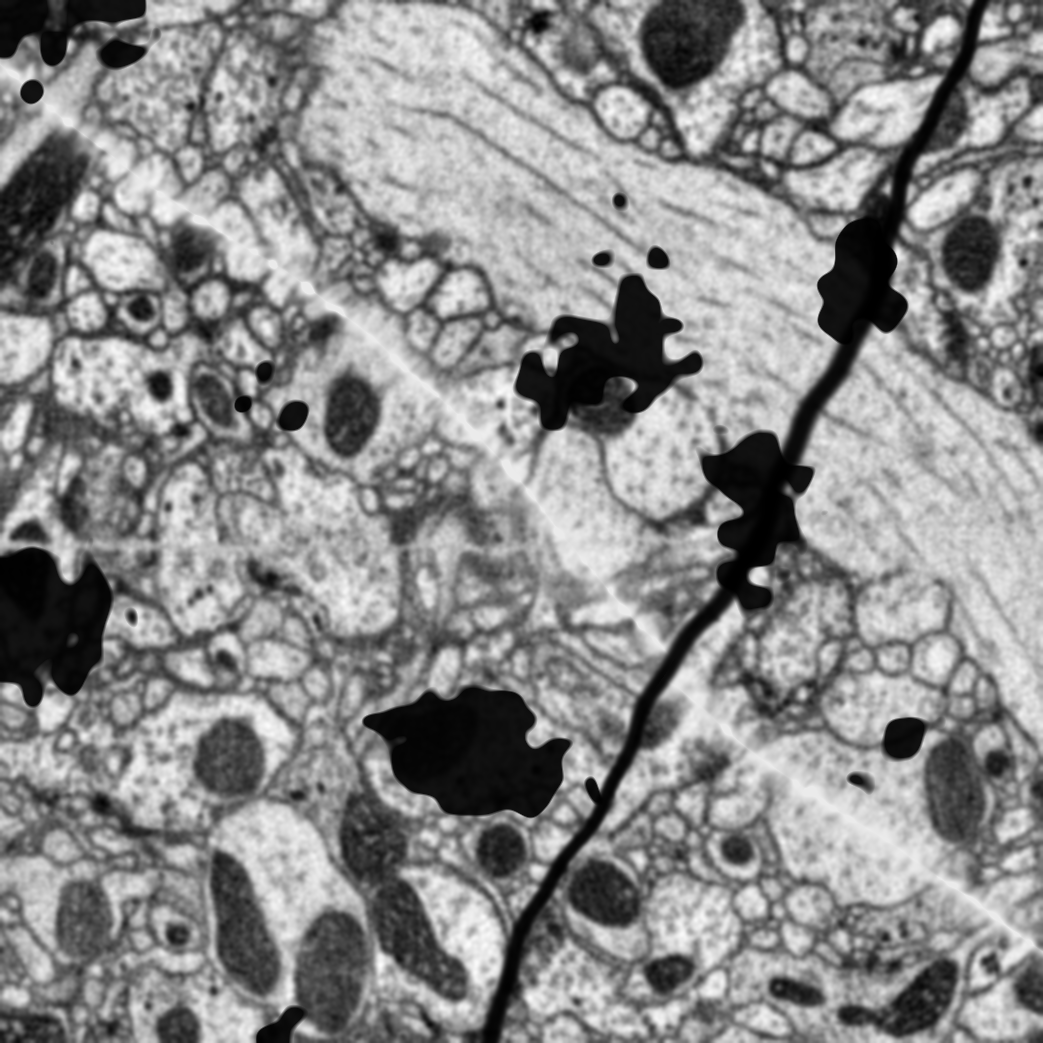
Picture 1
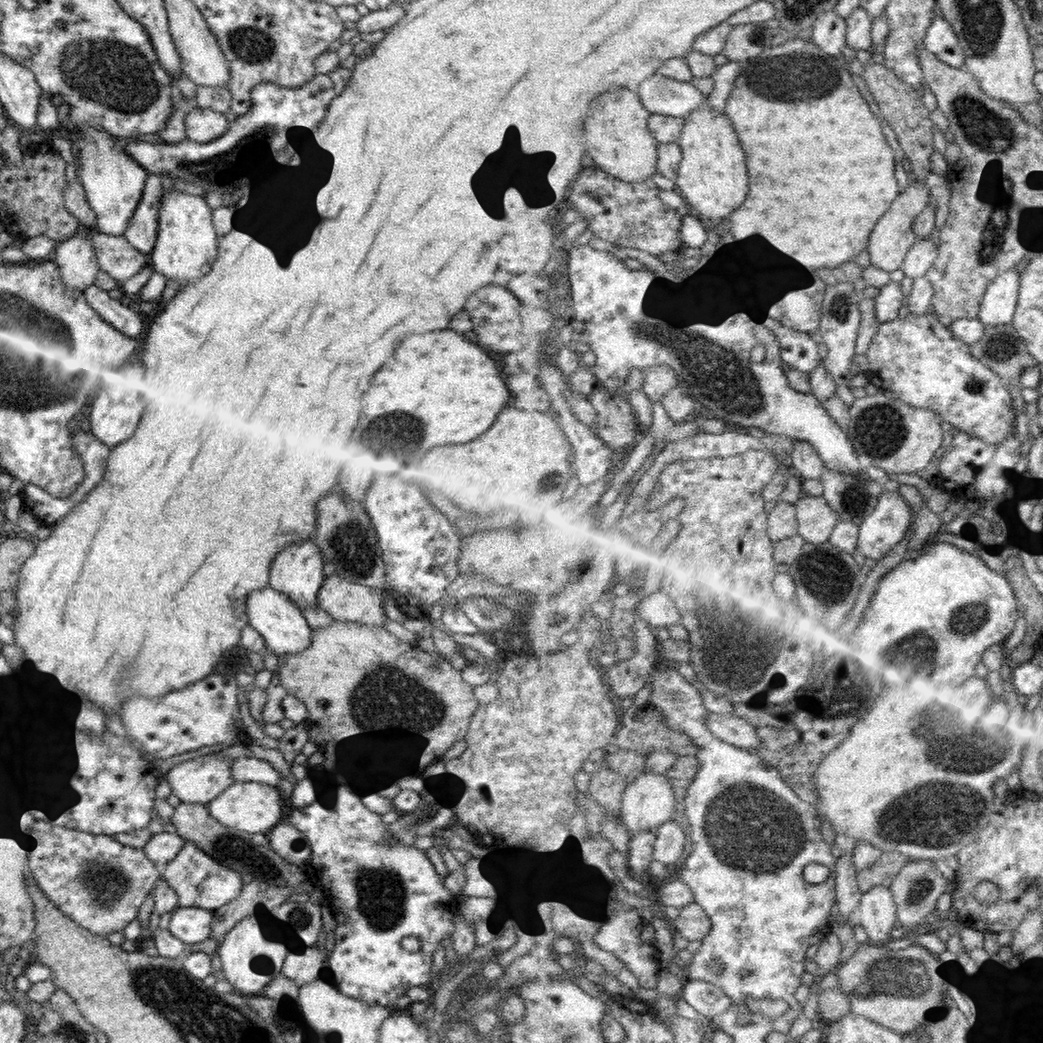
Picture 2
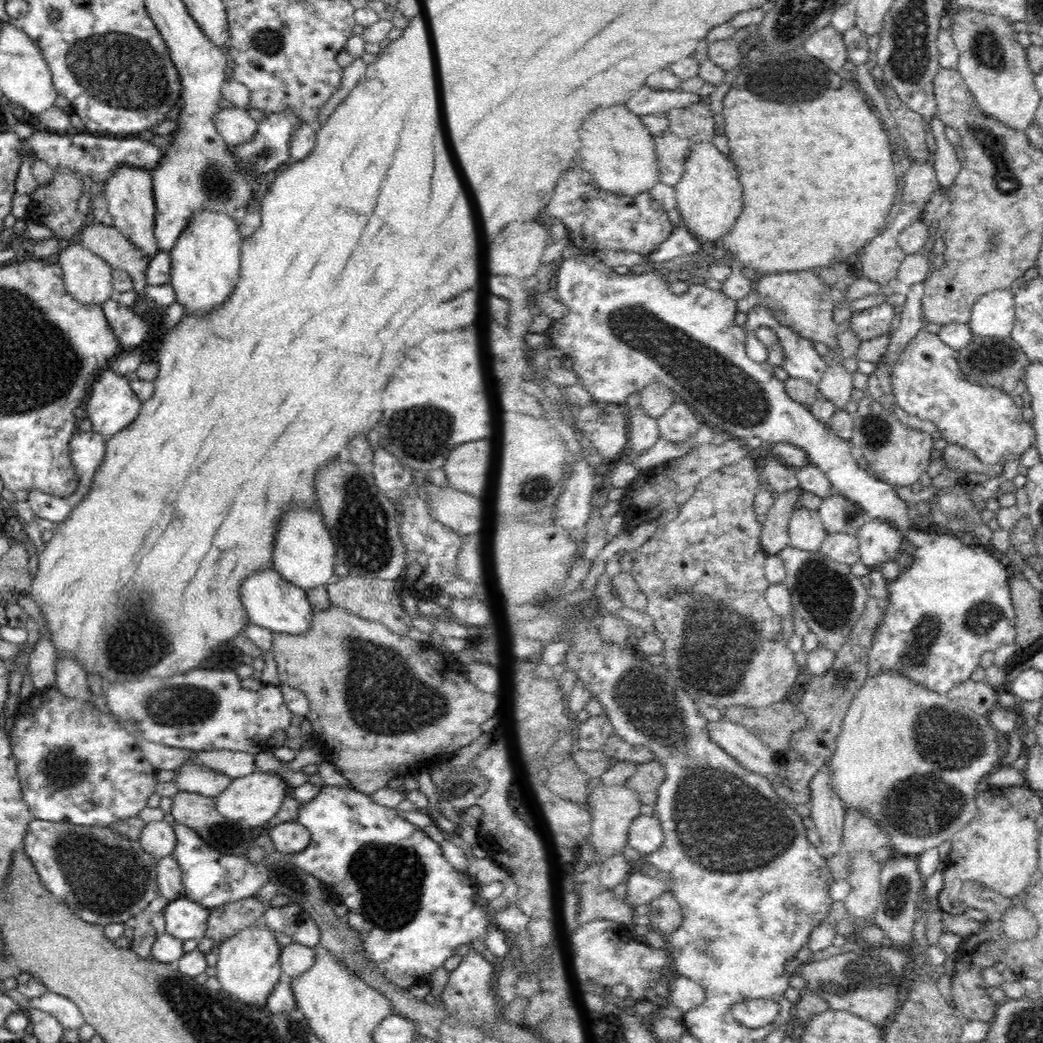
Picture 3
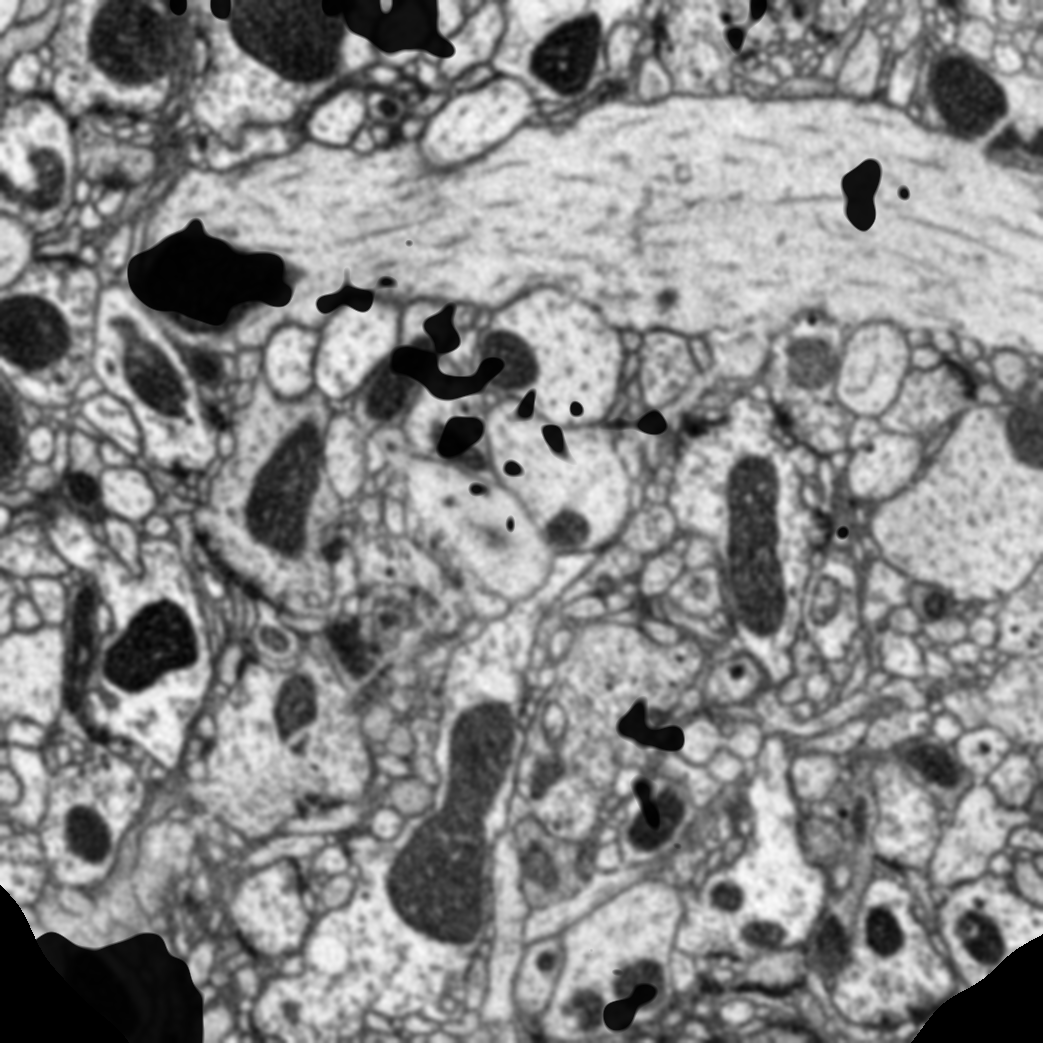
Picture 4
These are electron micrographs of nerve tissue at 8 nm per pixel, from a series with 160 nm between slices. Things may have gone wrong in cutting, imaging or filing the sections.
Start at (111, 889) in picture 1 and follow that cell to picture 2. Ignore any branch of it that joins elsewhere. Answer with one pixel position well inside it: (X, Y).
(878, 911)

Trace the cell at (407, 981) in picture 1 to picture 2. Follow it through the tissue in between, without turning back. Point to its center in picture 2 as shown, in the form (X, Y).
(933, 618)

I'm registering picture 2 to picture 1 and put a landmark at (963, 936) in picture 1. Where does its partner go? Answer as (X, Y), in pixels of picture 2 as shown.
(929, 83)

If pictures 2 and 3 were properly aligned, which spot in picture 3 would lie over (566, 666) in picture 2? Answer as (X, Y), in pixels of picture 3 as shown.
(534, 668)

